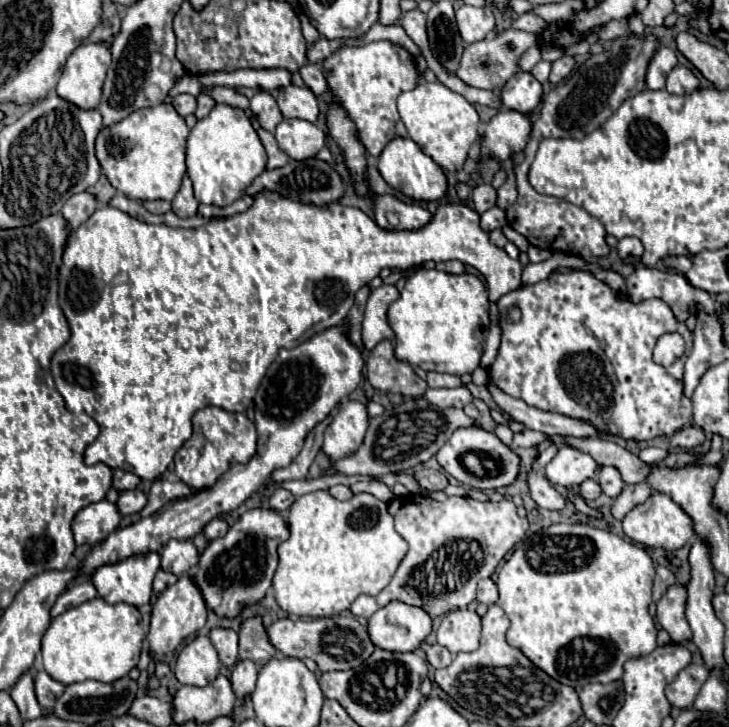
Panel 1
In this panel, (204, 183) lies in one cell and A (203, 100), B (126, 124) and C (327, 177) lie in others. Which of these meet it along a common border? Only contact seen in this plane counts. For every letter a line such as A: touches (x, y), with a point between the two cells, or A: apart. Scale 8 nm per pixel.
A: touches (208, 112)
B: touches (185, 152)
C: touches (252, 182)

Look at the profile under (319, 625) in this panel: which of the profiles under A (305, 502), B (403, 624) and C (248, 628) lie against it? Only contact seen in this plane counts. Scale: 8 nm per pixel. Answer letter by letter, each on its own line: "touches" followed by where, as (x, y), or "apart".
A: touches (318, 617)
B: touches (369, 636)
C: touches (270, 641)

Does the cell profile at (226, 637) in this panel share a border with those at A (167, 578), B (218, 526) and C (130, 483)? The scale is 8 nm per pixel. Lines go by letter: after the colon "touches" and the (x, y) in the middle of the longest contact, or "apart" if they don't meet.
A: apart
B: apart
C: apart

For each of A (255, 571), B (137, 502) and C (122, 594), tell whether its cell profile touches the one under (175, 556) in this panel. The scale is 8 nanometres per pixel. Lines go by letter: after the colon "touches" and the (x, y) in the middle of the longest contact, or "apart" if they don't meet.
A: touches (196, 564)
B: apart
C: touches (160, 560)

